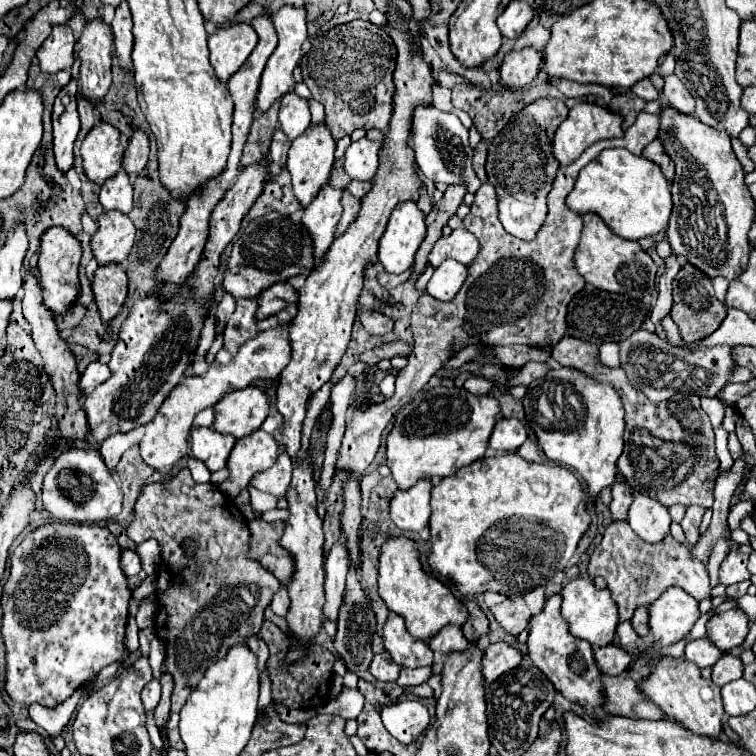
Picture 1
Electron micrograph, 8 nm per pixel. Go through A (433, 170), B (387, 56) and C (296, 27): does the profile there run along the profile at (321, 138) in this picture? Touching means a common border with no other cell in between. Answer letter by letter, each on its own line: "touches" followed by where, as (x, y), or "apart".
A: apart
B: touches (330, 131)
C: apart

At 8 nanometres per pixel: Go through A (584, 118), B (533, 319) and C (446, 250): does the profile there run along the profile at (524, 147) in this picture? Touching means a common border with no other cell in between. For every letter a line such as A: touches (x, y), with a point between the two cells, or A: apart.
A: touches (552, 139)
B: touches (545, 216)
C: apart

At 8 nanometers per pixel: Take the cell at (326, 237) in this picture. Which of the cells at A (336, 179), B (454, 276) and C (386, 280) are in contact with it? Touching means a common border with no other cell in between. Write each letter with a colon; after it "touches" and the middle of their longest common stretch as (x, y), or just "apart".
A: touches (333, 186)
B: apart
C: apart

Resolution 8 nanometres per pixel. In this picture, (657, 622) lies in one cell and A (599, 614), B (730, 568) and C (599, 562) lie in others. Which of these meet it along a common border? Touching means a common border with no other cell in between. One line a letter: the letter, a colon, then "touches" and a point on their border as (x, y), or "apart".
A: apart
B: apart
C: touches (670, 587)

